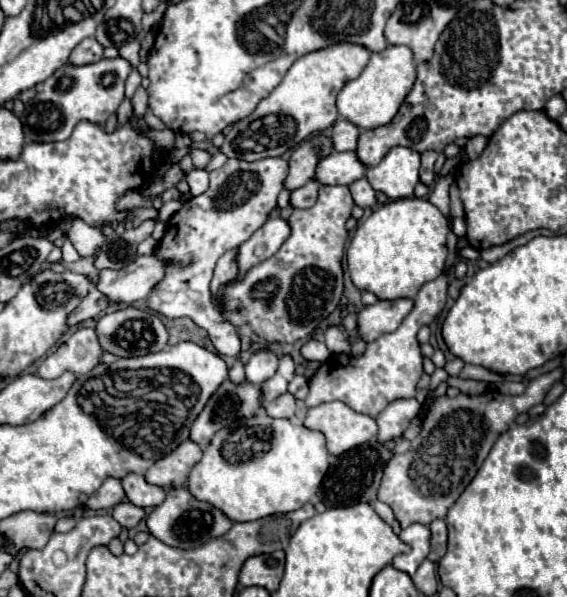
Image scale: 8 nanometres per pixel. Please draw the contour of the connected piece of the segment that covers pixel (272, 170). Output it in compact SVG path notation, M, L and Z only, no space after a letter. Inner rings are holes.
M229 158L219 170L211 172L211 184L205 194L183 202L183 208L169 220L165 238L159 242L157 254L175 264L167 268L165 278L153 288L149 306L167 318L189 316L209 332L221 356L239 356L241 342L235 326L213 308L209 292L213 266L221 254L243 244L271 216L277 208L277 196L287 170L289 162L285 158L265 158L259 162Z

